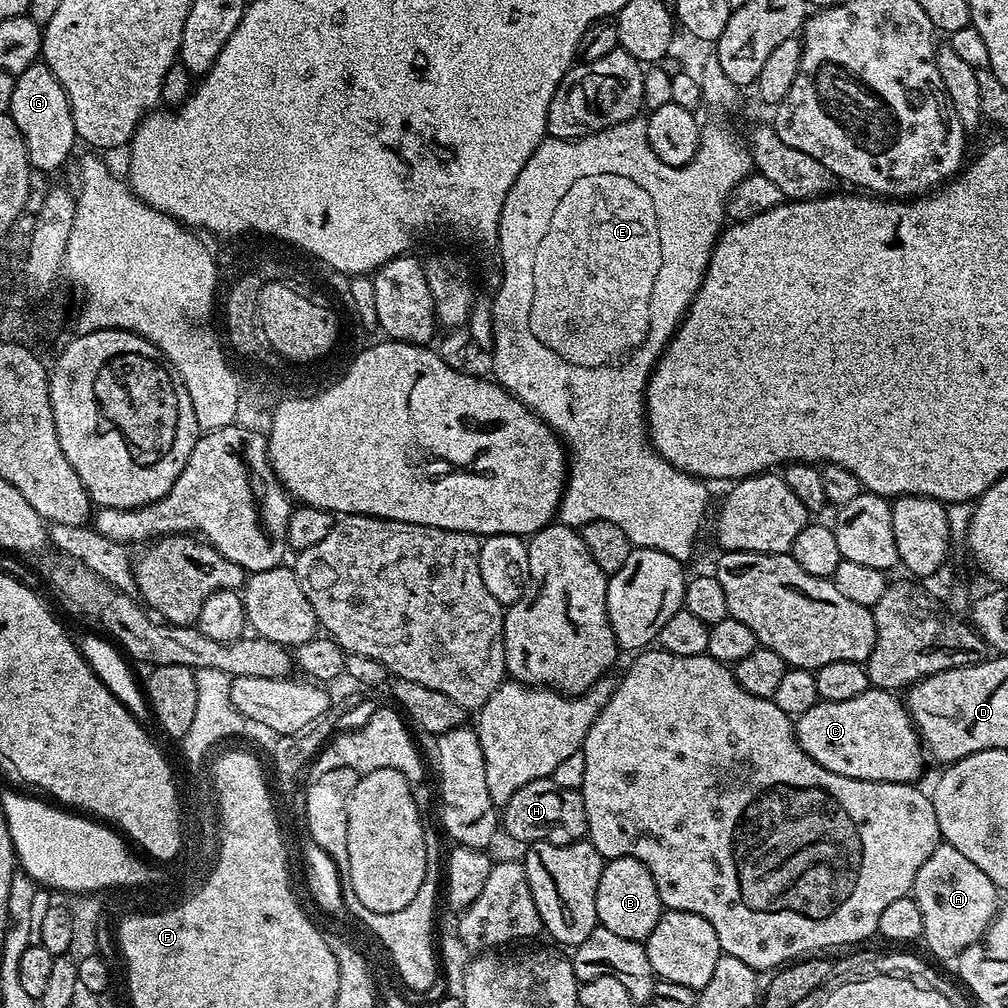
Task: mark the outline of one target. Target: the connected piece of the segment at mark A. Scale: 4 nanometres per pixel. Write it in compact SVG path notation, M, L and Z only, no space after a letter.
M943 842L930 858L926 858L926 862L922 862L911 895L918 902L918 910L922 910L922 944L940 960L951 961L974 942L984 939L998 911L998 890L994 882L990 882L990 878L986 878L970 858L965 858L959 850L954 850L954 846Z

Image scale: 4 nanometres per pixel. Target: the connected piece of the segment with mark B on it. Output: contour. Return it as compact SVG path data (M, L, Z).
M629 856L609 860L598 878L596 895L596 919L599 927L618 934L621 938L630 938L641 942L647 941L648 935L658 926L662 915L662 905L658 886L642 862Z

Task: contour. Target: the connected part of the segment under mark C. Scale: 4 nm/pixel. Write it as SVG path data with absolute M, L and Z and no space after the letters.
M869 687L862 694L858 694L858 698L850 698L850 702L826 702L820 700L814 706L810 706L810 710L806 710L806 714L795 717L794 727L796 730L796 740L802 746L802 750L806 750L806 754L810 754L810 758L814 758L816 764L822 765L826 770L830 770L834 774L842 774L846 778L854 778L855 780L869 780L870 782L878 782L879 784L911 784L919 781L919 776L924 772L924 756L926 760L926 748L922 743L922 738L916 730L915 724L912 722L912 716L909 715L905 701L900 700L895 691L887 688Z

